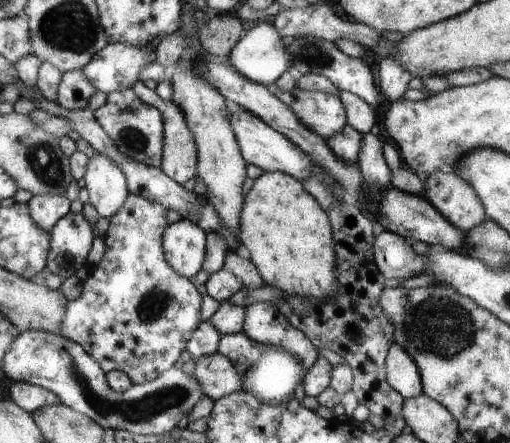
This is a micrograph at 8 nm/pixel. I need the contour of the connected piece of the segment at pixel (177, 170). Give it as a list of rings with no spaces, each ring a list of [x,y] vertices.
[[[140,80],[131,88],[146,104],[159,108],[164,117],[165,150],[160,168],[174,182],[183,184],[197,174],[197,146],[184,113],[172,101],[165,101]]]

